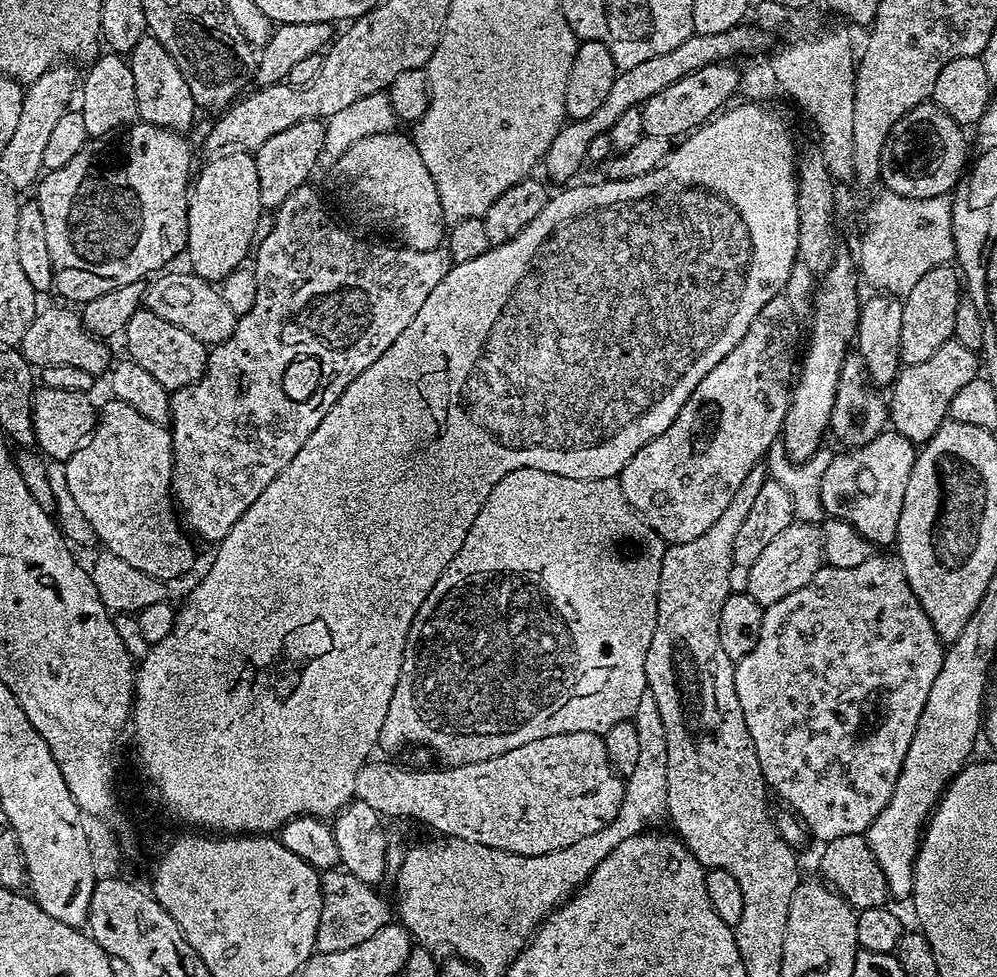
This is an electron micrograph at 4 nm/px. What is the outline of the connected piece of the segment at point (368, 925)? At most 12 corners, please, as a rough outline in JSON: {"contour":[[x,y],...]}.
{"contour":[[343,870],[323,893],[316,952],[350,950],[389,923],[388,904]]}

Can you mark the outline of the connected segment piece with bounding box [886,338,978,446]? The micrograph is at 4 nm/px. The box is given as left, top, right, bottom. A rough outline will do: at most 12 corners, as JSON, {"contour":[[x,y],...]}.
{"contour":[[953,338],[901,367],[886,396],[891,431],[917,446],[977,379],[977,353]]}

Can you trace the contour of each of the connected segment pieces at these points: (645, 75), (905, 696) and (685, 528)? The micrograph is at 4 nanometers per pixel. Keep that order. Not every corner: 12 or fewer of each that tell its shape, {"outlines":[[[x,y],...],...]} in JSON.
{"outlines":[[[755,23],[687,36],[623,69],[598,110],[565,123],[542,157],[564,186],[596,135],[695,68],[756,52]],[[899,559],[763,609],[732,682],[825,844],[887,801],[943,661]],[[769,295],[618,473],[669,545],[777,443],[788,298]]]}

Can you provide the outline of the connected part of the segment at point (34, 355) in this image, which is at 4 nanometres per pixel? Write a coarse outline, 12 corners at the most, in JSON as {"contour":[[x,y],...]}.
{"contour":[[68,308],[37,311],[19,342],[33,366],[110,367],[103,339]]}

